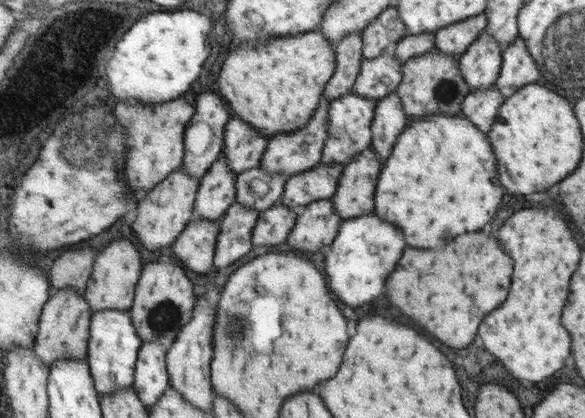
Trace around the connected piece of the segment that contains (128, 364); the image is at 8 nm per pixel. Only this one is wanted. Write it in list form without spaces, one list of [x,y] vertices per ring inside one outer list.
[[[104,310],[93,316],[93,337],[90,343],[89,361],[97,380],[102,398],[118,389],[135,386],[137,364],[145,342],[133,321],[131,311]]]

